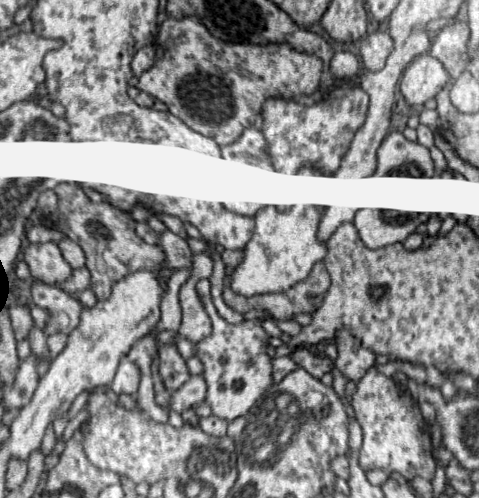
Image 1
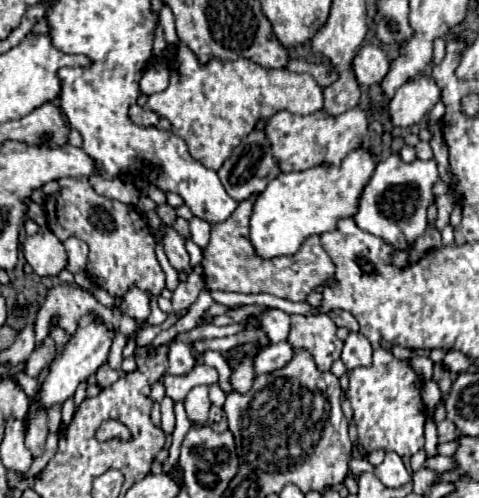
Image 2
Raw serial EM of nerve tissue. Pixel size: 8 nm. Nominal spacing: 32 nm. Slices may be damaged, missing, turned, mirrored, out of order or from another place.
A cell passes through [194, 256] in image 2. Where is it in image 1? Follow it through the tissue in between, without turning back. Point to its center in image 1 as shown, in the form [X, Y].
[239, 374]

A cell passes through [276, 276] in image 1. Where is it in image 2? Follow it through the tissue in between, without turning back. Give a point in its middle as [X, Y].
[298, 206]

